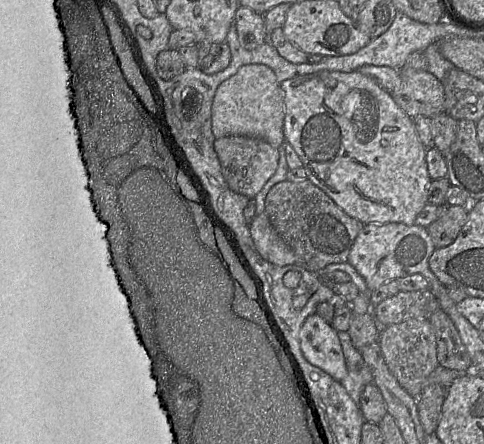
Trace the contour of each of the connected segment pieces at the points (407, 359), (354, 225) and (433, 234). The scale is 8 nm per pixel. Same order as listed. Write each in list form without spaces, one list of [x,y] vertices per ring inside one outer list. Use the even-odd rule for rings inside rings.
[[[409,319],[387,326],[379,335],[385,363],[399,385],[412,397],[418,398],[427,379],[438,364],[436,338],[428,319]]]
[[[305,179],[299,182],[282,181],[274,185],[266,196],[265,213],[283,240],[293,249],[296,263],[311,272],[322,272],[330,264],[348,261],[352,245],[364,224],[347,215],[323,190]]]
[[[445,206],[442,215],[426,227],[436,249],[452,244],[467,219],[467,209],[462,206]]]

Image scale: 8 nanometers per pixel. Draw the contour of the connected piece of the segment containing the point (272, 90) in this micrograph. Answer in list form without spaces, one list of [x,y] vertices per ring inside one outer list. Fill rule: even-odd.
[[[248,64],[240,67],[217,88],[212,105],[212,130],[215,138],[225,136],[249,136],[260,138],[275,148],[285,141],[284,91],[274,71],[264,64]]]

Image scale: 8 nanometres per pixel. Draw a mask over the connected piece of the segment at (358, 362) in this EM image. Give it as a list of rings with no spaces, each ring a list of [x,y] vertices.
[[[339,332],[337,334],[348,368],[347,376],[340,383],[354,403],[359,406],[363,389],[366,385],[373,383],[372,372],[360,351],[353,346],[349,333]]]

